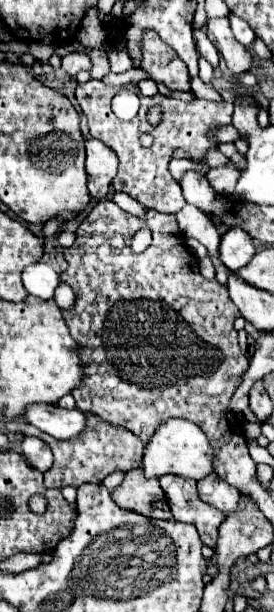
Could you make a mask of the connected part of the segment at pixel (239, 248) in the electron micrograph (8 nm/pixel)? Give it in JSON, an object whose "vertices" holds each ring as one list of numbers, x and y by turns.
{"vertices":[[231,228,223,234,219,258,229,270,237,272,239,268,247,266,255,254,257,254,257,250,253,246,253,238,245,230]]}

